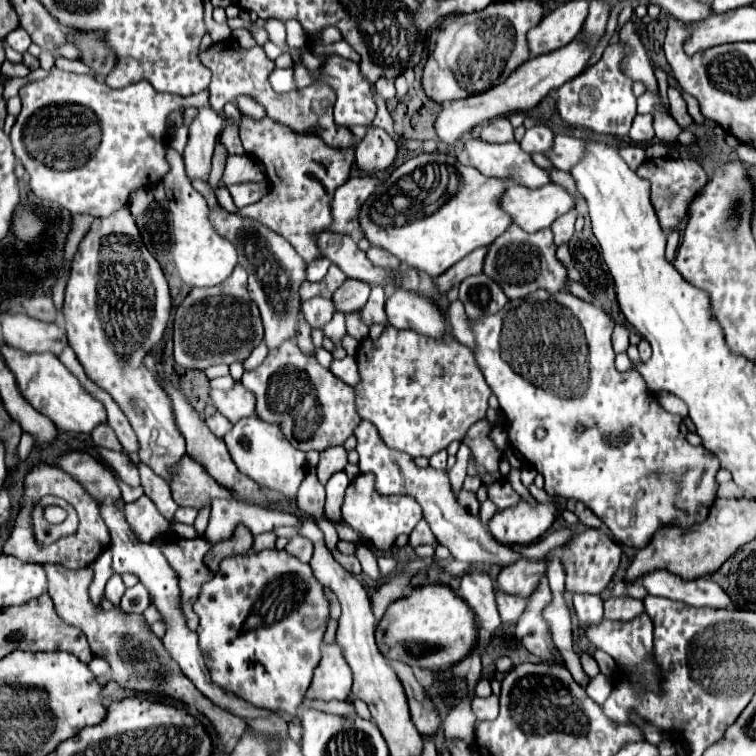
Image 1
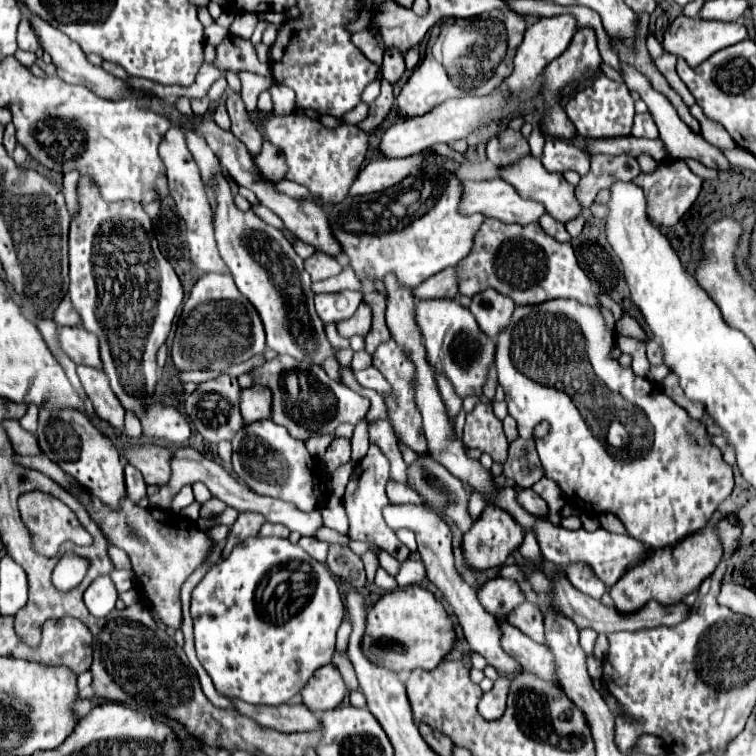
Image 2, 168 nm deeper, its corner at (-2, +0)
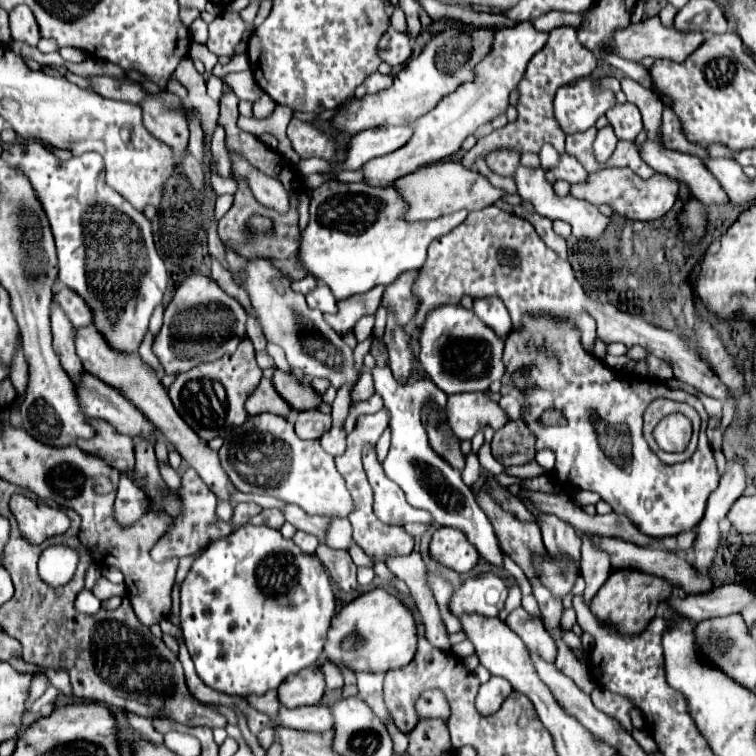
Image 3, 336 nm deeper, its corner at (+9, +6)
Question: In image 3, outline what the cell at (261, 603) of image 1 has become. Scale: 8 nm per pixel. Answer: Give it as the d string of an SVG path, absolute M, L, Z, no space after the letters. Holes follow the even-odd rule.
M242 525L212 543L194 563L180 587L180 627L198 677L226 695L264 695L288 675L314 665L326 643L336 597L324 565L270 527Z

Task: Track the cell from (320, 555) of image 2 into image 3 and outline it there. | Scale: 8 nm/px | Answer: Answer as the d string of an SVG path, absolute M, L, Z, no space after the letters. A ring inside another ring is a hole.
M298 531L298 533L292 537L292 541L294 541L304 553L310 553L310 555L314 555L314 551L316 551L316 547L318 547L318 539L316 539L314 535L304 533L304 531Z

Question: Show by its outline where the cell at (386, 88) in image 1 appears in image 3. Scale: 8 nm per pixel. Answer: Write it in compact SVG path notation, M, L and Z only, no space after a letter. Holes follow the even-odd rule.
M388 29L384 33L384 37L380 39L380 45L378 45L378 55L382 61L390 63L392 67L394 65L402 65L408 61L408 57L412 55L412 47L410 47L410 39L396 31L396 29Z

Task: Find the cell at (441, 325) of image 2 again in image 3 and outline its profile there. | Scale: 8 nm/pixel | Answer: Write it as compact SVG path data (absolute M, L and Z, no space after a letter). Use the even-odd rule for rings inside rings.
M444 305L434 309L424 329L420 331L420 365L428 373L428 377L446 393L462 393L462 391L486 391L494 381L502 379L506 367L502 363L504 341L494 335L494 331L476 319L474 311L456 305Z

